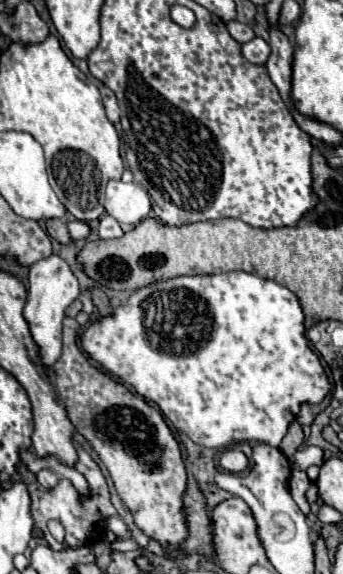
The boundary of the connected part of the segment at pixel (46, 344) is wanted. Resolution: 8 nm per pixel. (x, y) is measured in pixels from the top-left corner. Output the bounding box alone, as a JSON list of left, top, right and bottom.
[23,254,79,368]

